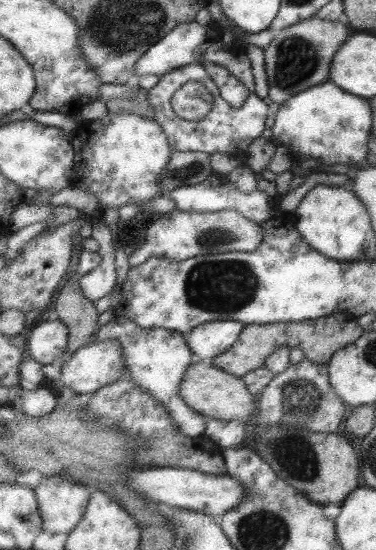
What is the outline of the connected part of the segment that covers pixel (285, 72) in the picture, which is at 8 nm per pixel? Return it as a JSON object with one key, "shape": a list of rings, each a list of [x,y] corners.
{"shape":[[[315,16],[283,27],[264,48],[264,67],[268,82],[268,102],[283,104],[294,94],[329,81],[334,54],[349,36],[349,26],[341,21]]]}

